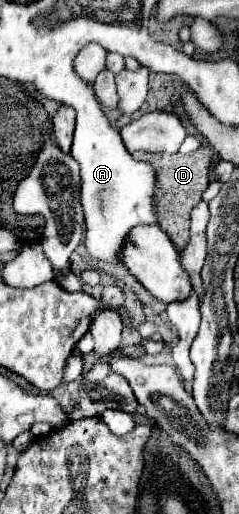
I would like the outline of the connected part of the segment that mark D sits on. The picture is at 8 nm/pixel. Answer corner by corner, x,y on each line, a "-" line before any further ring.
204,143
198,151
192,155
164,155
164,153
146,153
138,151
132,155
134,159
148,161
154,165
158,173
158,183
160,183
160,195
158,199
158,215
160,215
160,227
166,231
166,235
172,239
176,249
184,249
190,241
190,211
196,207
196,203
202,201
202,193
208,187
208,171
210,171
210,161
212,153
208,145

